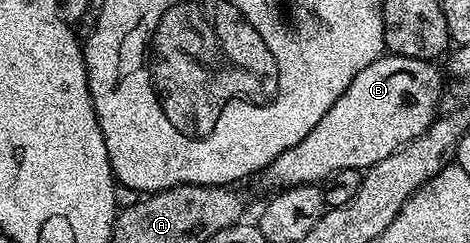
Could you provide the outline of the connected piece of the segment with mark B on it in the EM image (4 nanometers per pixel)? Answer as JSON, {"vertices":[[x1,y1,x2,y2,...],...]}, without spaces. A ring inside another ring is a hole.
{"vertices":[[384,53,380,55,377,61,373,61,373,65,365,65,365,69,361,69,361,73,357,73,357,77,353,77,353,81,349,81,349,89,345,89,345,93,341,93,341,97,337,97,337,101,333,105,333,109,329,109,329,113,325,113,325,117,321,117,321,121,317,121,317,125,311,132,309,133,309,137,305,137,301,141,297,141,297,145,293,145,293,149,285,149,285,153,281,153,277,156,277,158,271,162,271,166,266,168,265,176,267,175,267,183,271,187,271,189,286,189,288,187,300,187,303,183,313,183,316,185,322,184,324,179,329,177,329,173,337,173,337,169,366,169,368,167,372,167,374,163,377,161,385,161,385,157,389,157,389,153,393,153,397,149,401,149,410,139,416,139,417,137,421,137,421,133,425,133,425,129,429,129,429,125,435,122,437,118,437,112,439,111,439,97,443,93,443,88,445,86,444,76,441,74,439,76,439,71,435,68,436,64,429,59,414,59,413,57,401,57,400,55,392,55,390,53]]}

